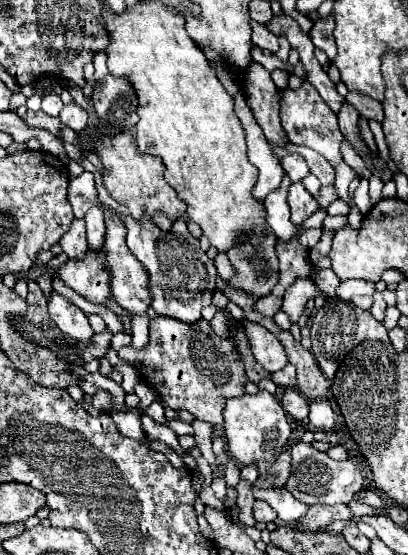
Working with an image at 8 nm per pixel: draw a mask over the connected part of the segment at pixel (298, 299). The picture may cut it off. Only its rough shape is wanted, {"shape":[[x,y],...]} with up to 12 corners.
{"shape":[[310,278],[286,288],[282,310],[292,324],[300,320],[308,298],[320,294]]}

